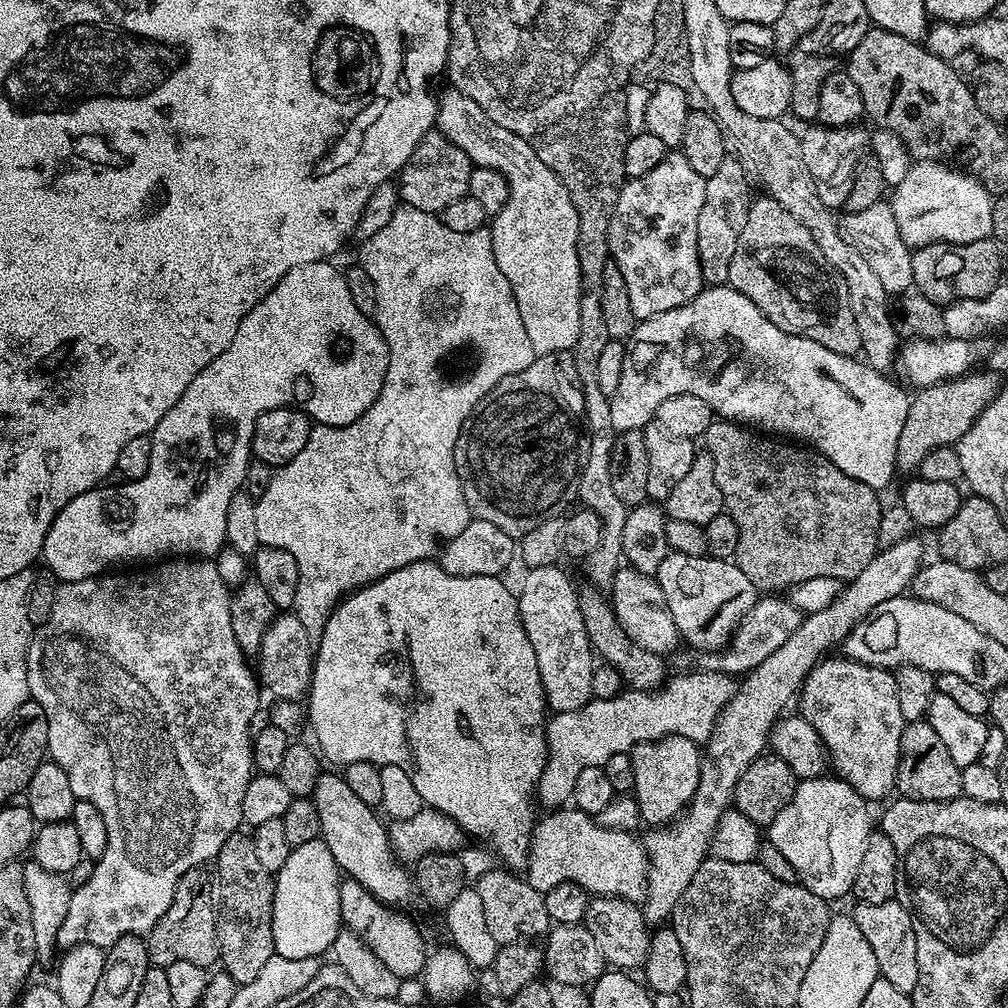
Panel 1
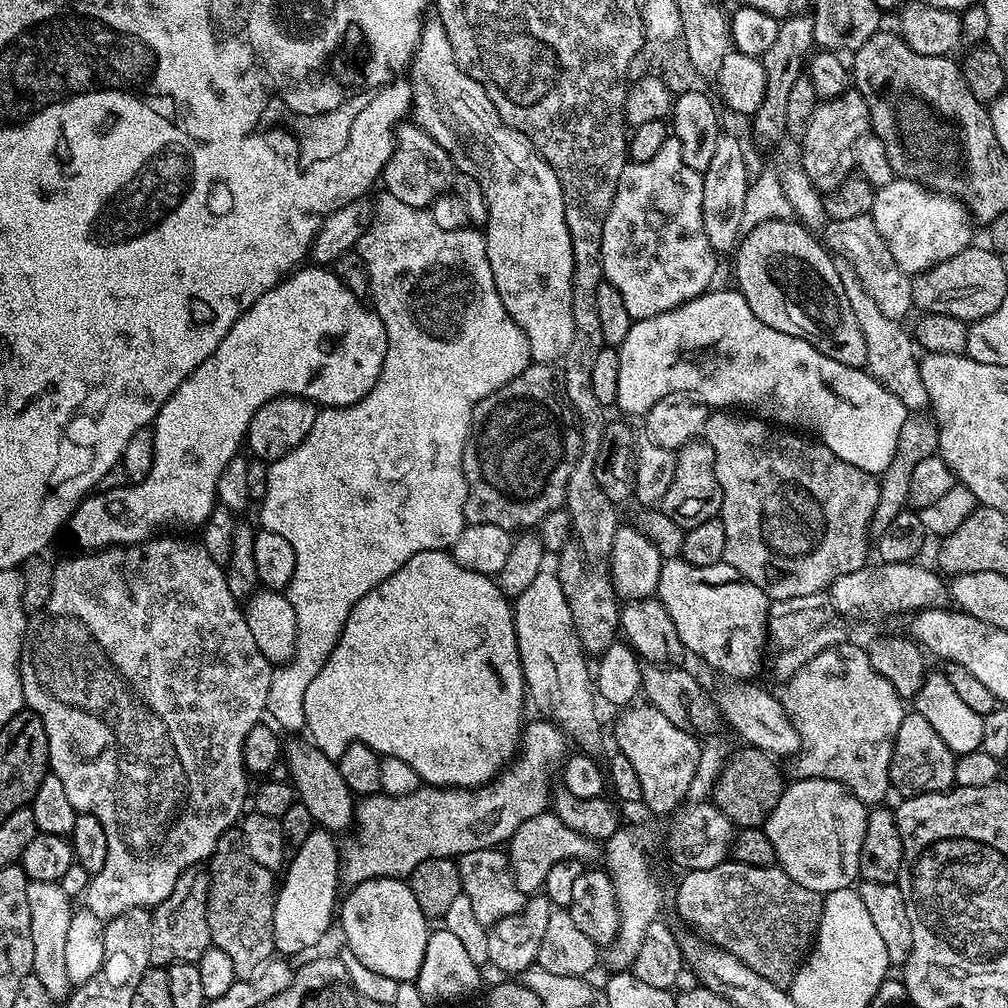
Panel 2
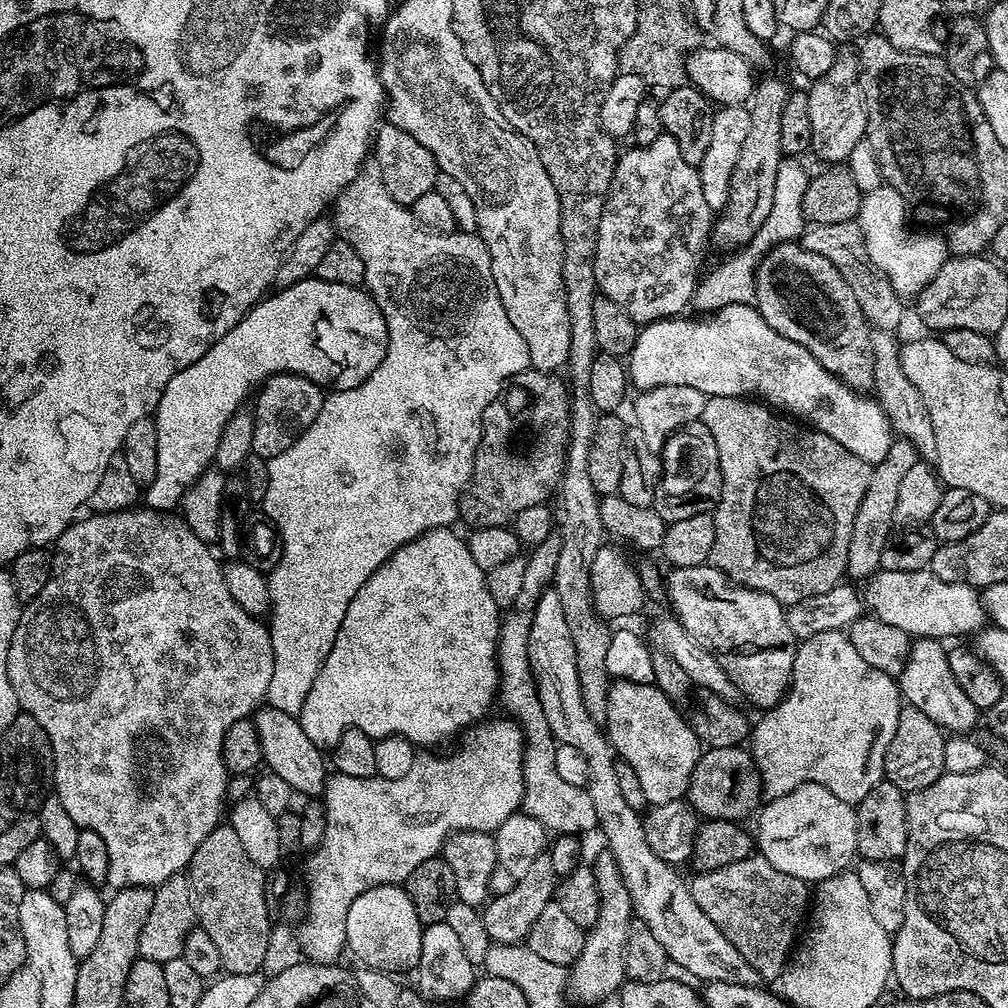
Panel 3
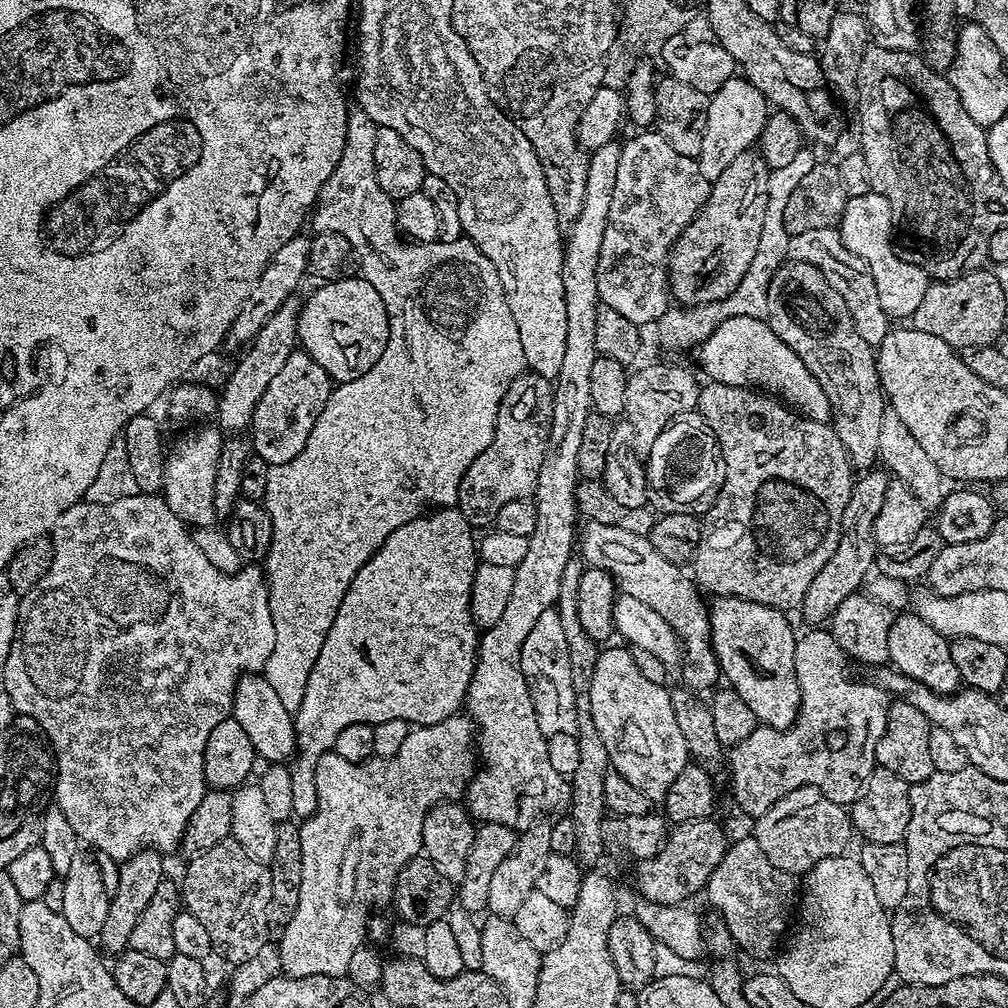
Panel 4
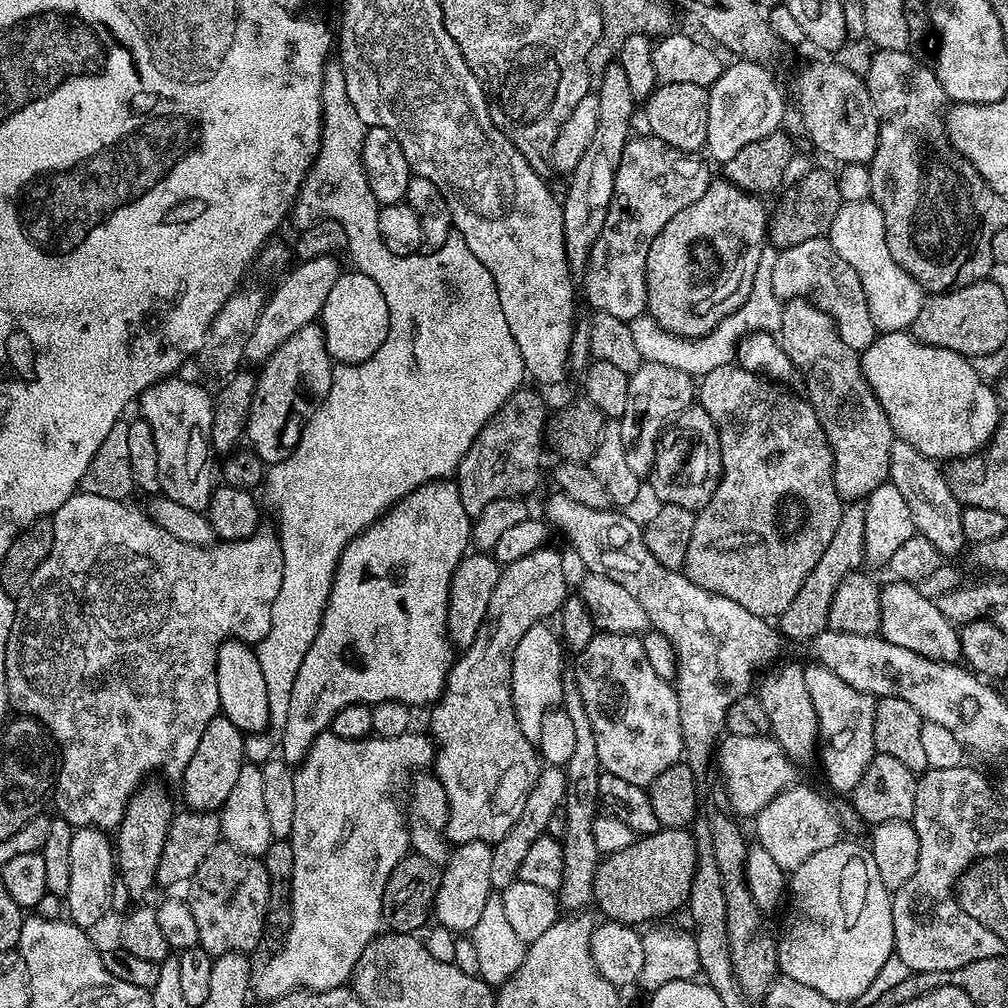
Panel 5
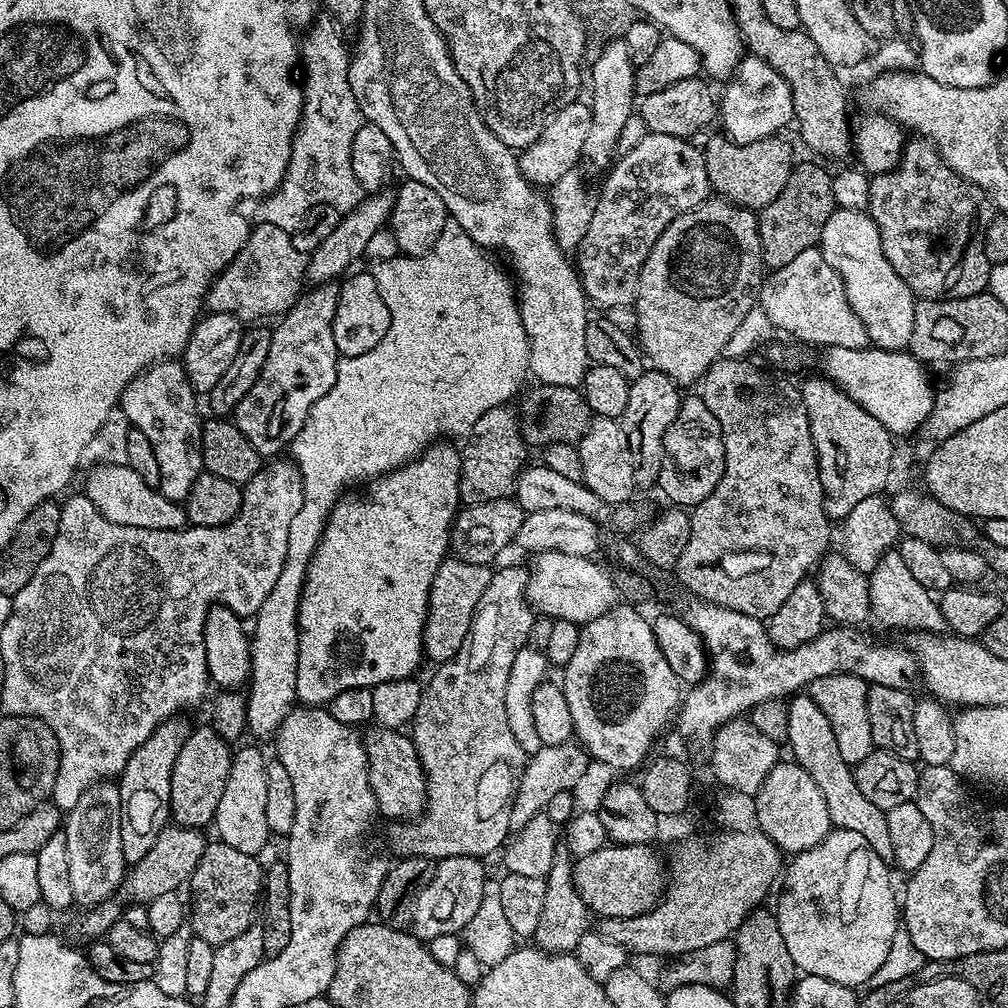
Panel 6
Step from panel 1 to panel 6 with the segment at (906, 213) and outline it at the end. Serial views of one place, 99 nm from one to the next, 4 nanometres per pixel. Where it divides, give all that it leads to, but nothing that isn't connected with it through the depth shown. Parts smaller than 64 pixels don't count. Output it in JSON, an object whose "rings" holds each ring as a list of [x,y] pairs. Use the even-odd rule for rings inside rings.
{"rings":[[[837,208],[826,218],[826,226],[822,226],[818,247],[826,262],[838,270],[838,278],[842,278],[842,286],[846,288],[846,298],[850,306],[854,306],[854,314],[862,318],[869,341],[891,352],[907,349],[914,330],[917,297],[913,296],[910,286],[894,274],[894,266],[886,262],[878,226],[867,211]]]}

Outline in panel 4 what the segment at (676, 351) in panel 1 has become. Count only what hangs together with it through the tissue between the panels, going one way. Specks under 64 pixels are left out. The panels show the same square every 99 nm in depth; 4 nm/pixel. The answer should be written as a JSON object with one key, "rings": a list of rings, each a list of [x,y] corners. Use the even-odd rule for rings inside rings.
{"rings":[[[730,318],[710,334],[710,338],[699,345],[700,364],[708,371],[709,381],[717,380],[726,386],[742,386],[755,388],[769,394],[775,394],[789,408],[810,418],[814,422],[829,423],[832,418],[832,407],[818,386],[818,378],[806,370],[802,358],[774,334],[767,319],[758,318]]]}

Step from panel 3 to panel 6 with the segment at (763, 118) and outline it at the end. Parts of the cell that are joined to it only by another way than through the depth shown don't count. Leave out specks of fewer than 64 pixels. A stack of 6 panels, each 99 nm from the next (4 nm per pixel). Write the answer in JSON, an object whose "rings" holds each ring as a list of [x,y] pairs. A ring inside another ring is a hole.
{"rings":[[[709,198],[704,203],[699,204],[697,208],[691,208],[686,214],[674,218],[674,222],[670,222],[670,226],[666,226],[666,230],[662,230],[658,242],[654,242],[654,246],[650,250],[650,254],[640,271],[640,277],[636,279],[636,299],[634,301],[634,311],[636,313],[635,335],[638,337],[640,350],[644,353],[647,363],[655,371],[669,376],[677,386],[692,384],[695,380],[696,383],[703,381],[710,365],[725,355],[730,338],[734,338],[734,330],[738,330],[742,318],[746,318],[746,314],[751,308],[757,307],[760,286],[766,279],[766,265],[764,255],[762,254],[762,242],[758,234],[759,225],[760,221],[753,209],[738,208],[736,205],[728,203],[727,200]]]}

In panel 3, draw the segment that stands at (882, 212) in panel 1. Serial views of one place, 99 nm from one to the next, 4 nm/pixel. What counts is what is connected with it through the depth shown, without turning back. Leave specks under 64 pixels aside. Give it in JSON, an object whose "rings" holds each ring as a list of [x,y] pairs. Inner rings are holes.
{"rings":[[[855,220],[805,227],[802,243],[806,250],[814,250],[814,254],[822,254],[822,258],[830,258],[830,262],[834,262],[838,274],[846,278],[846,286],[854,290],[854,298],[858,298],[862,314],[875,331],[890,333],[897,331],[896,327],[904,320],[905,301],[890,286],[887,278],[870,262],[862,230],[856,225]]]}

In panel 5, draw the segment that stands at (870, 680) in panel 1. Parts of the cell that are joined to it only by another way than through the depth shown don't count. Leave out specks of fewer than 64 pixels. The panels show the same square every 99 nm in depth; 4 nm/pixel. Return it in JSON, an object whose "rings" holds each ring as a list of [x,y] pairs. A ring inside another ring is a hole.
{"rings":[[[812,662],[804,668],[806,687],[810,689],[810,699],[814,702],[814,710],[818,714],[818,730],[820,739],[818,741],[818,761],[824,767],[824,772],[828,775],[828,784],[836,792],[851,794],[854,786],[862,778],[866,766],[870,766],[872,757],[877,755],[874,746],[874,714],[876,713],[877,697],[862,690],[854,690],[854,686],[846,686],[838,674],[830,674],[826,666]],[[725,735],[718,744],[718,764],[719,760],[720,776],[732,803],[731,811],[740,818],[755,818],[766,806],[770,806],[772,799],[795,781],[792,779],[798,771],[797,765],[771,735],[750,738]]]}

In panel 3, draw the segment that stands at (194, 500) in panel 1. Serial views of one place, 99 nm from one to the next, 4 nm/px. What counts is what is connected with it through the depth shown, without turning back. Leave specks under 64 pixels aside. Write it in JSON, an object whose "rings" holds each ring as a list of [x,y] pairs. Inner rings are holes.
{"rings":[[[309,278],[291,284],[289,288],[273,291],[254,305],[231,330],[222,334],[222,338],[218,338],[218,342],[214,342],[214,346],[210,346],[210,350],[194,362],[194,366],[178,370],[174,378],[166,382],[166,390],[162,390],[162,398],[154,413],[158,430],[158,474],[154,474],[154,482],[143,489],[143,503],[158,512],[172,512],[175,504],[177,507],[183,501],[190,485],[213,467],[226,422],[230,422],[230,418],[245,407],[244,399],[248,395],[249,399],[254,389],[275,373],[305,376],[325,390],[341,392],[366,382],[366,378],[374,374],[378,362],[382,362],[387,349],[386,318],[382,318],[378,302],[374,302],[363,287]]]}

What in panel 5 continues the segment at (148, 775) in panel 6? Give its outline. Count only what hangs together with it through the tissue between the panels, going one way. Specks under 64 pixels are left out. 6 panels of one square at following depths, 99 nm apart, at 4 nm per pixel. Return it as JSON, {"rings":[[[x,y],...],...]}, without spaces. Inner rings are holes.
{"rings":[[[145,783],[136,789],[136,793],[128,800],[119,828],[114,832],[118,878],[126,882],[126,890],[132,898],[157,887],[156,875],[162,858],[162,846],[166,846],[166,834],[174,815],[174,807],[168,801],[167,794],[152,783]]]}

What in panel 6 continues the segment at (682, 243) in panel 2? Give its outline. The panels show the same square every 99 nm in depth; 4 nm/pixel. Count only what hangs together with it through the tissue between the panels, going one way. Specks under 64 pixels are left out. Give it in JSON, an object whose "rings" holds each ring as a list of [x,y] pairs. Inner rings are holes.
{"rings":[[[649,132],[642,138],[642,142],[638,142],[638,146],[623,153],[619,157],[621,160],[617,159],[607,169],[608,177],[604,180],[604,189],[601,190],[600,197],[595,197],[586,234],[580,245],[574,249],[574,267],[580,273],[584,295],[595,307],[596,304],[601,310],[629,307],[636,299],[636,279],[640,277],[642,266],[654,242],[658,242],[662,230],[666,230],[666,226],[670,226],[674,218],[686,214],[691,208],[697,208],[709,199],[710,189],[704,153],[692,143],[691,139],[682,136]]]}

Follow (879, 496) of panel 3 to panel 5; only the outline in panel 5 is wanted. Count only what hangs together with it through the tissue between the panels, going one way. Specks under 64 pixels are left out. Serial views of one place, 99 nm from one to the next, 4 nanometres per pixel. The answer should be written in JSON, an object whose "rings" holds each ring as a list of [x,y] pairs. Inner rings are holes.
{"rings":[[[849,503],[845,507],[842,518],[838,518],[838,530],[834,530],[834,538],[830,538],[830,546],[826,546],[822,558],[818,558],[814,570],[806,574],[806,582],[802,582],[794,602],[790,602],[790,606],[786,606],[786,610],[778,618],[778,632],[781,637],[789,636],[792,640],[811,642],[817,634],[827,629],[827,618],[835,591],[848,573],[864,564],[865,528],[866,510],[863,503]]]}

